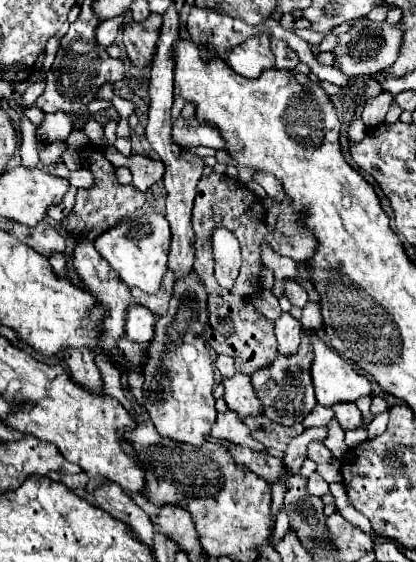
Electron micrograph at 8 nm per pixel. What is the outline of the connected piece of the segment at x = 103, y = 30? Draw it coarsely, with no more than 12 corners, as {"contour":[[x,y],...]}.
{"contour":[[121,18],[105,20],[97,26],[97,44],[107,48],[115,42]]}

